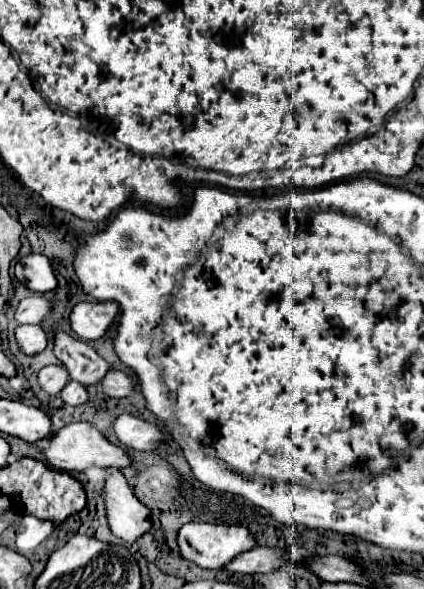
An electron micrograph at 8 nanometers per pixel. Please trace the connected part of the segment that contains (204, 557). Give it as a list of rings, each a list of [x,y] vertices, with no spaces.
[[[189,522],[179,530],[177,536],[183,558],[199,564],[201,568],[223,568],[239,556],[239,552],[247,552],[247,548],[255,548],[257,540],[253,532],[245,526],[229,526],[229,524],[209,524],[209,522]]]

